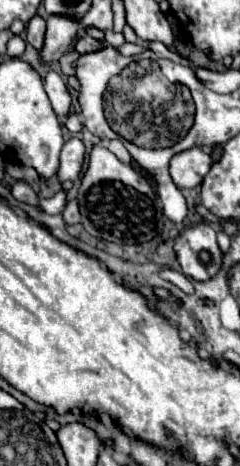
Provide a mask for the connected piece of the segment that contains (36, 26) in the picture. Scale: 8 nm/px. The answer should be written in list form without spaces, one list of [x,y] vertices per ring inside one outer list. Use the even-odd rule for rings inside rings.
[[[34,16],[28,22],[28,42],[40,52],[44,46],[44,32],[46,32],[46,22],[40,16]]]

